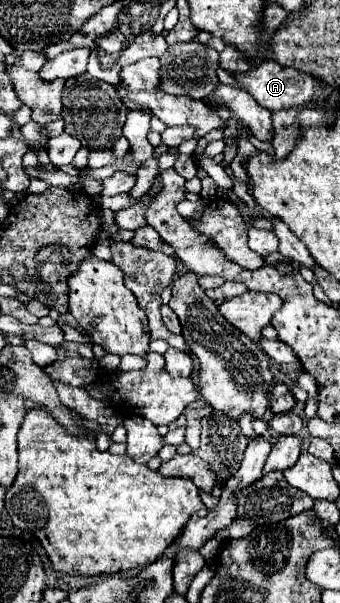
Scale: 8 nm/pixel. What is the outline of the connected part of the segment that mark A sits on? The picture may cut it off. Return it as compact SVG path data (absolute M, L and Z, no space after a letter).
M263 61L261 65L253 67L247 75L237 75L235 79L253 95L253 99L261 107L265 107L269 111L279 111L279 109L289 109L289 107L301 107L301 105L305 105L307 101L311 101L319 93L315 77L311 77L311 75L307 75L303 71L291 69L291 67L281 67L275 61Z

